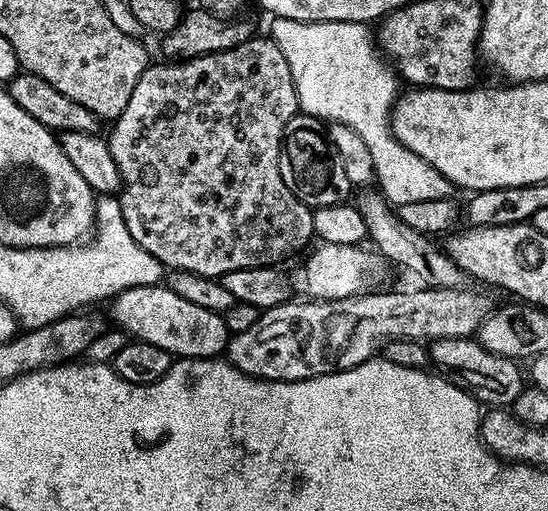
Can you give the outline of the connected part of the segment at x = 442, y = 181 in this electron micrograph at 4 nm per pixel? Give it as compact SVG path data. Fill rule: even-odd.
M275 17L271 21L272 32L270 38L278 46L278 50L282 50L282 54L286 54L286 66L290 66L290 74L296 83L296 91L300 94L304 92L320 92L320 108L329 117L332 122L348 124L362 138L362 142L366 142L366 147L370 149L370 158L374 162L374 170L376 171L375 183L378 185L380 193L388 199L389 204L399 206L406 202L426 202L430 198L446 198L452 196L454 185L442 174L438 174L438 170L434 170L434 166L430 166L430 162L426 162L422 158L418 158L418 154L414 154L414 150L408 150L406 146L402 146L402 142L398 142L398 138L392 133L392 125L390 123L390 113L394 107L394 95L392 91L396 88L396 80L398 81L397 73L394 71L393 65L389 63L383 55L376 53L378 49L378 40L374 35L373 29L368 24L355 24L354 22L338 22L337 20L295 20L294 18Z

